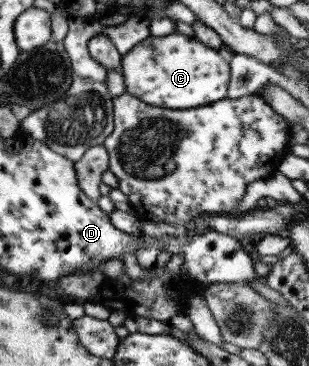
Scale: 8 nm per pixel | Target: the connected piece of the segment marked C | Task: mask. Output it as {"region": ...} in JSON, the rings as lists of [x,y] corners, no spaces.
{"region":[[[173,33],[168,36],[152,36],[140,41],[132,50],[122,55],[123,80],[126,93],[141,102],[160,108],[196,108],[225,99],[230,83],[230,63],[214,48],[206,46],[195,36]]]}

